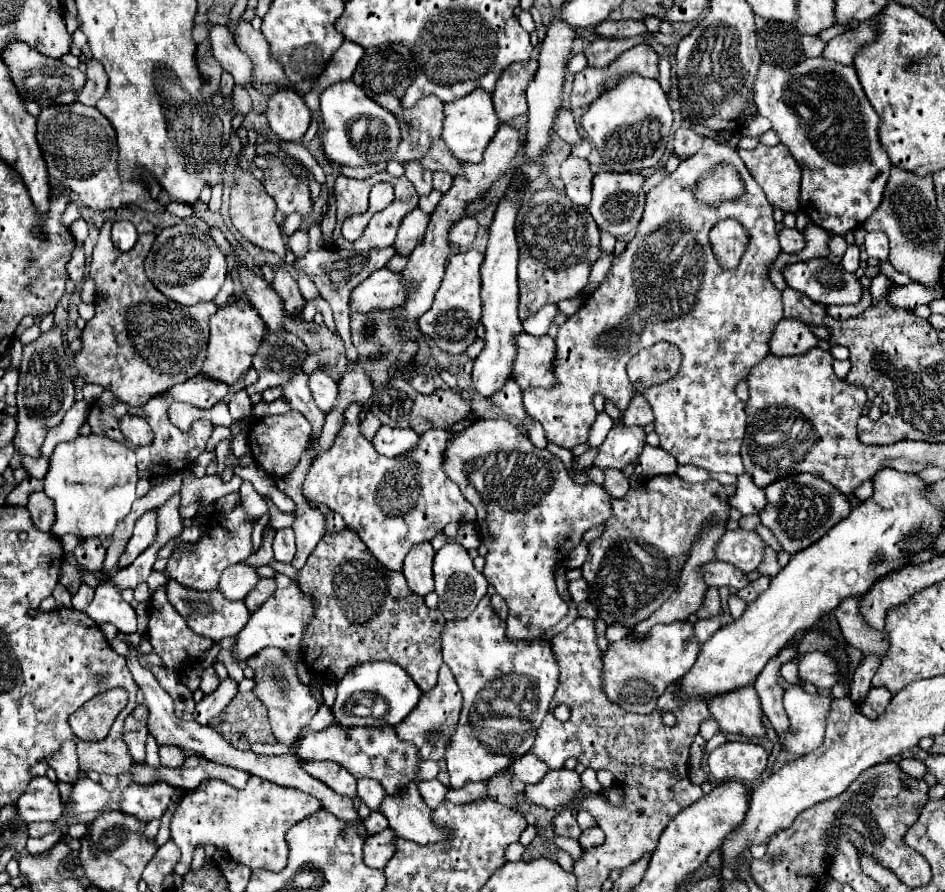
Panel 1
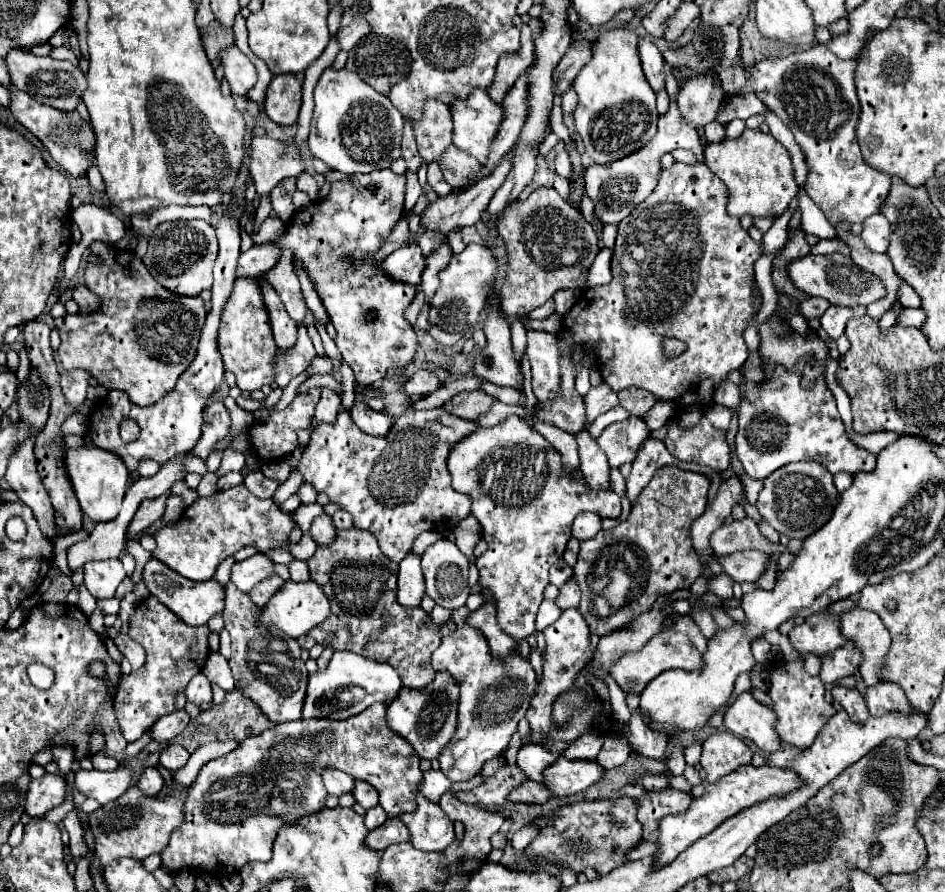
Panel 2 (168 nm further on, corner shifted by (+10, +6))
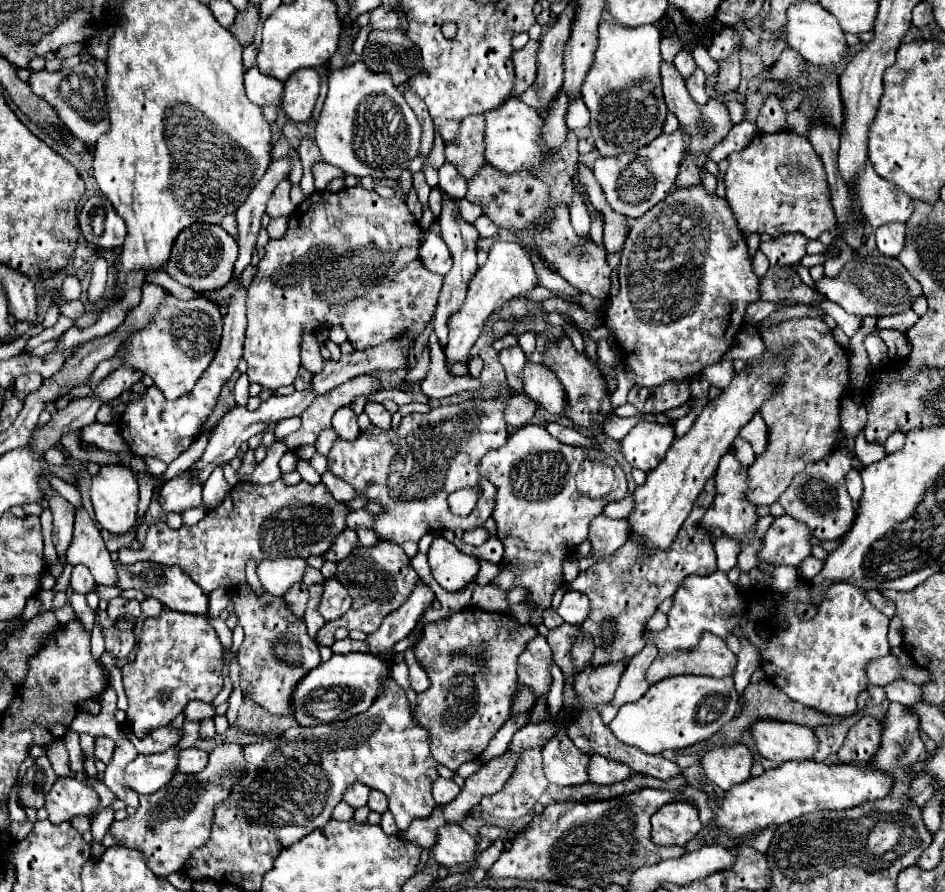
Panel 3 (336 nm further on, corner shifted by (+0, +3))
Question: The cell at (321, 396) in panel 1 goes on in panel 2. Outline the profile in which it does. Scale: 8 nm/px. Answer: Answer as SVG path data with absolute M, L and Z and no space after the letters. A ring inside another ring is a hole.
M324 388L322 398L320 398L318 406L316 406L316 422L334 424L338 412L340 412L340 396L334 390Z

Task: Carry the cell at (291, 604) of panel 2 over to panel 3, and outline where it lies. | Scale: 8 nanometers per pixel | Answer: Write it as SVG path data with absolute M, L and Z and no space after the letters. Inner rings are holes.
M328 579L324 583L324 595L318 605L318 611L324 617L324 621L328 623L334 619L340 619L350 609L350 605L352 601L350 601L348 591L336 579Z

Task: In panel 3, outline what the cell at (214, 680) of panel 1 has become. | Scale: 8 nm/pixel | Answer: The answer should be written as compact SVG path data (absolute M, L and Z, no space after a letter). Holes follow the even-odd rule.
M190 701L184 709L184 715L188 721L202 721L214 717L214 705L206 701Z

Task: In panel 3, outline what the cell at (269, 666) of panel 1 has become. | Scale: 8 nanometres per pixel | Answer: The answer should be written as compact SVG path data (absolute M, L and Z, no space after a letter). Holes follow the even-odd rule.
M244 583L232 595L232 601L238 623L246 633L244 643L236 653L244 697L256 701L272 715L292 717L292 689L296 689L296 681L322 663L318 645L308 637L306 623L286 609L282 597L272 597L268 593L258 595Z

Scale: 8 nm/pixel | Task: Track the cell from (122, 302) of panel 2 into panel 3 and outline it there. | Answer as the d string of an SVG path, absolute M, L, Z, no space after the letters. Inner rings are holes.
M168 293L168 301L164 301L164 305L160 305L160 313L156 313L156 321L152 321L148 329L140 329L128 337L116 355L122 359L122 365L140 369L142 375L154 381L166 399L174 401L190 393L200 375L206 371L218 349L220 335L222 315L218 305L200 297L182 301Z

